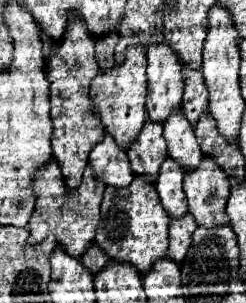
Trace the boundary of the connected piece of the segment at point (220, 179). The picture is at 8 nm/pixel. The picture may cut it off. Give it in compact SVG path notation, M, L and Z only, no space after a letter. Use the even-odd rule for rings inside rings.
M204 155L196 169L184 173L184 193L198 225L216 227L230 221L226 215L230 179L214 157Z

